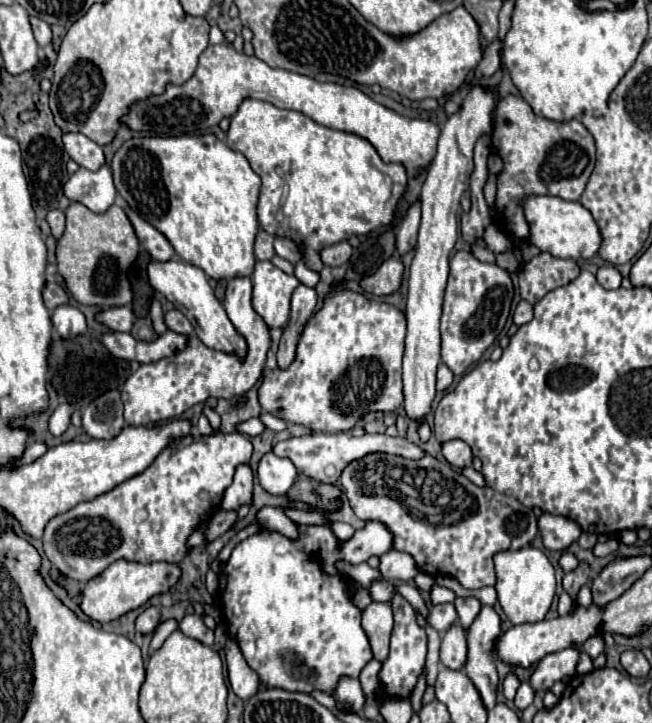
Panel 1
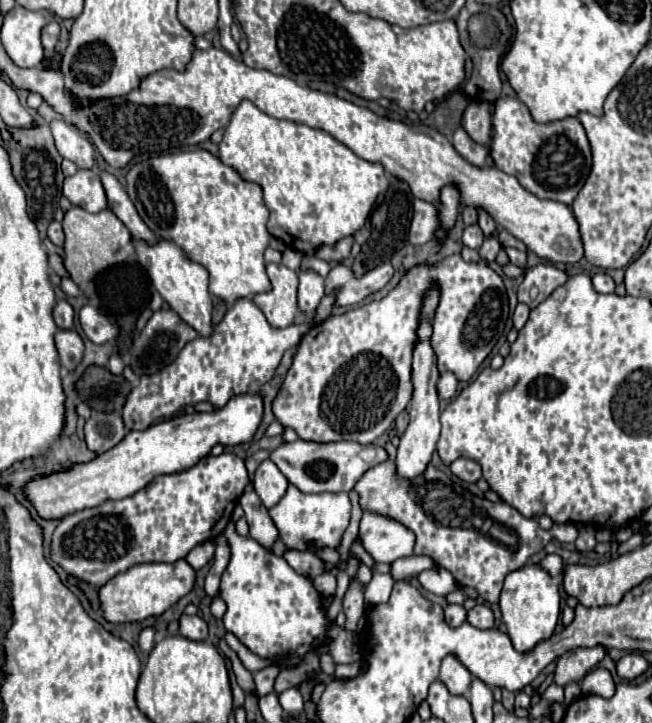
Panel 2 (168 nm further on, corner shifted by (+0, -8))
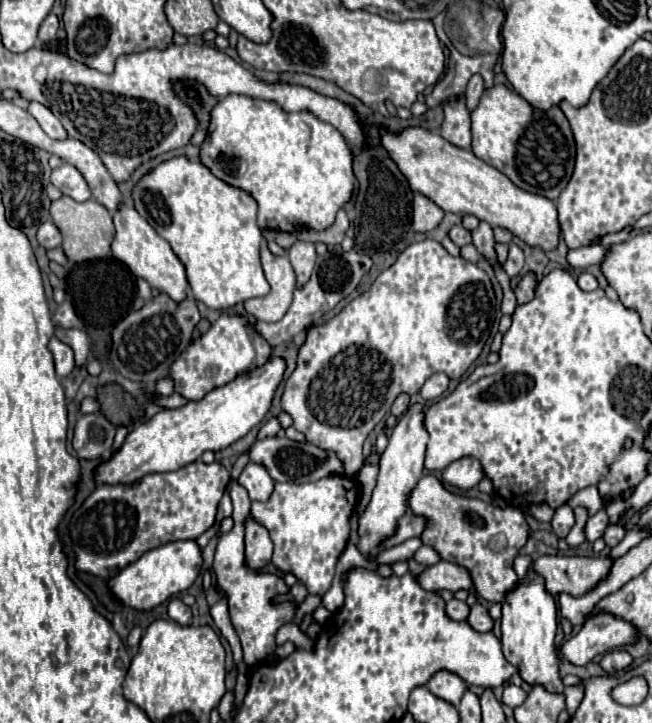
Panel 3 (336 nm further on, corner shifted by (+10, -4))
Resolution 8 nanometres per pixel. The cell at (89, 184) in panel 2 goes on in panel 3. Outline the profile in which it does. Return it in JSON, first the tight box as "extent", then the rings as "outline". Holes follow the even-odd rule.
{"extent":[50,164,92,202],"outline":[[[62,164],[60,168],[54,168],[52,170],[52,176],[50,176],[50,182],[64,194],[64,196],[70,196],[74,198],[76,202],[86,202],[92,198],[90,194],[90,188],[84,180],[84,176],[80,174],[80,170],[72,164]]]}

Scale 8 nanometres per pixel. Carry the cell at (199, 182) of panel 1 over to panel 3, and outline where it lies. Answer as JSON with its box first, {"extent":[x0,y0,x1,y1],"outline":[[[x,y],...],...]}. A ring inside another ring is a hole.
{"extent":[132,156,270,310],"outline":[[[176,156],[158,164],[134,184],[132,204],[184,262],[194,298],[208,308],[226,310],[270,292],[260,266],[262,234],[256,224],[256,200],[216,178],[202,162]]]}

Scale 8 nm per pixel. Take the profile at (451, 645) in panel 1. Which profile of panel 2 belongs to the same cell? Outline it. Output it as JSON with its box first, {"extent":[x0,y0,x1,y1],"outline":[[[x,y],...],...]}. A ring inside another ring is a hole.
{"extent":[440,656,472,696],"outline":[[[446,656],[440,666],[440,682],[446,684],[450,694],[464,696],[470,688],[472,674],[454,656]]]}

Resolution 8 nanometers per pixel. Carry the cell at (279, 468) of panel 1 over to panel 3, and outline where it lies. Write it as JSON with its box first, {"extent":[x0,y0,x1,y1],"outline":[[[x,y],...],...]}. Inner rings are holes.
{"extent":[238,462,274,502],"outline":[[[248,462],[238,482],[248,490],[250,500],[266,502],[274,490],[274,480],[268,476],[268,470],[262,464],[254,464],[254,462]]]}

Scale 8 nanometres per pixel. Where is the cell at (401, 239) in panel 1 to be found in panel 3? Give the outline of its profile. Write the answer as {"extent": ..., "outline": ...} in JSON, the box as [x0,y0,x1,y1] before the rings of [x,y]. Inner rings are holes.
{"extent":[412,194,444,232],"outline":[[[416,194],[414,196],[414,212],[412,212],[412,230],[414,232],[430,232],[434,230],[440,220],[442,220],[444,212],[426,196]]]}

